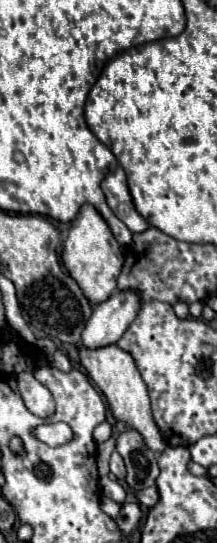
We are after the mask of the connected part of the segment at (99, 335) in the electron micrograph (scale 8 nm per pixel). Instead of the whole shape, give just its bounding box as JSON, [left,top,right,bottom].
[81,293,141,349]

